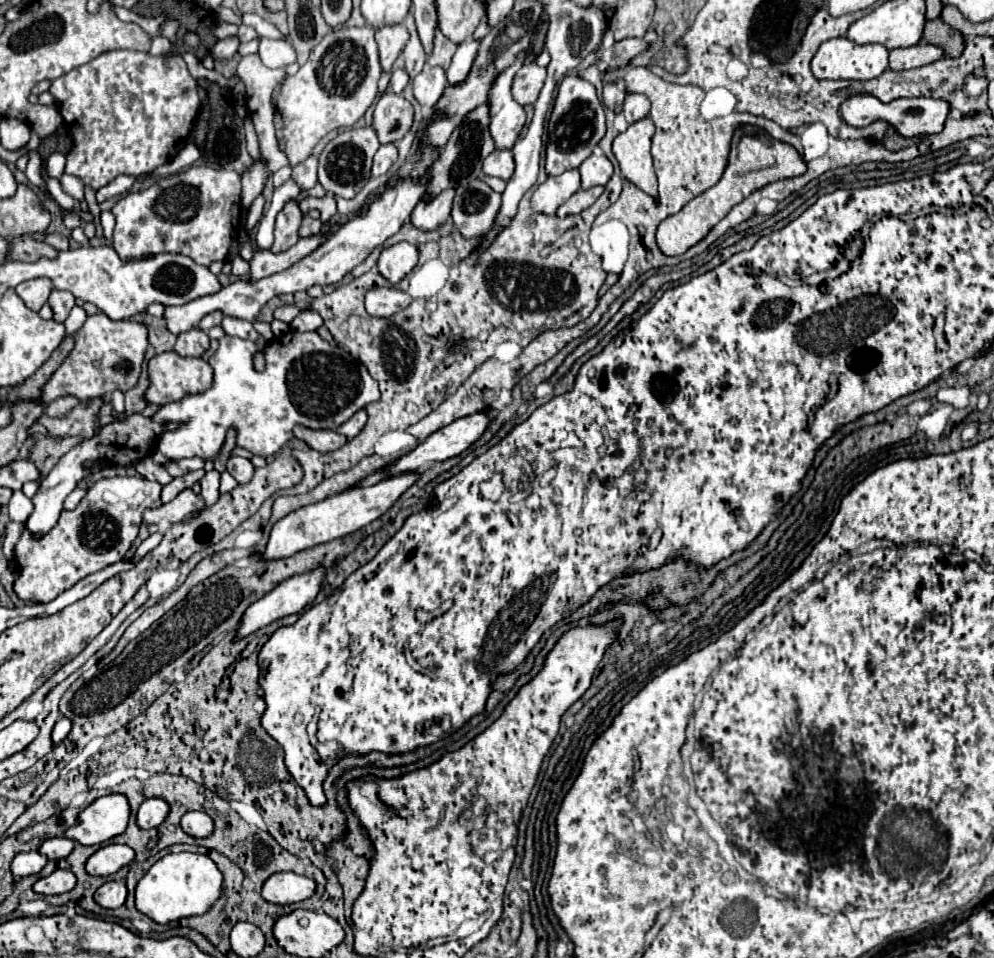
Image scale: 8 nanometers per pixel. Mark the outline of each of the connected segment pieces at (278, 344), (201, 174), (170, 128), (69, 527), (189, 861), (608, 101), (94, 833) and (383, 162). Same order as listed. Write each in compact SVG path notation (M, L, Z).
M286 332L264 348L266 370L256 372L252 358L258 346L250 340L222 336L218 350L208 364L214 370L214 382L200 394L188 394L180 402L160 406L152 416L158 424L178 424L178 430L166 430L158 440L158 450L170 460L198 456L214 460L226 440L226 430L236 428L236 444L256 456L276 454L290 438L294 424L312 430L338 428L358 410L380 398L378 382L368 374L364 364L356 364L348 352L336 344L328 344L318 332Z
M192 166L180 174L160 178L146 190L120 198L112 214L116 218L112 248L120 258L152 254L184 254L196 264L210 266L224 260L240 224L240 174L212 166Z
M132 50L104 52L88 64L70 70L52 82L50 94L74 140L74 148L66 156L66 174L82 178L92 190L100 190L118 174L148 174L166 164L166 160L172 160L188 142L200 110L198 84L190 76L182 56L164 58Z
M144 476L102 478L88 490L76 510L62 512L58 524L42 540L30 540L30 532L24 532L16 544L16 594L30 602L52 602L88 574L120 562L138 536L144 510L162 504L160 490L158 482L150 482Z
M178 852L160 858L136 886L136 908L158 924L186 916L200 916L212 908L222 894L222 872L206 854Z
M610 82L610 84L604 84L604 92L602 92L602 100L604 100L604 106L608 106L610 110L614 110L616 114L622 112L622 104L624 104L624 98L626 98L626 92Z
M108 794L94 800L78 816L78 822L66 830L66 838L84 846L102 844L126 830L130 806L126 796Z
M384 144L384 146L380 146L380 150L378 150L378 152L376 152L376 156L374 156L372 176L374 176L374 178L378 178L378 176L386 174L386 172L394 166L396 158L398 158L398 150L396 150L396 146L394 146L394 144Z

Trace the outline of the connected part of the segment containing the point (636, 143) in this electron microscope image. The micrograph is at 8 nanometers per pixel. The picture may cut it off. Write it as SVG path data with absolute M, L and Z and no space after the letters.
M644 118L628 126L626 132L618 134L612 144L612 152L620 164L622 176L650 196L656 192L656 176L650 156L652 136L654 122Z

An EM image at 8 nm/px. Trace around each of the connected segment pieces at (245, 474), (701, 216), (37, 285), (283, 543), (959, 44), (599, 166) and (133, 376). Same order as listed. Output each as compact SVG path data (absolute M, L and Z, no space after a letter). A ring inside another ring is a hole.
M232 456L232 458L228 460L228 472L230 472L240 484L244 484L244 482L250 482L250 478L252 478L252 474L254 474L254 466L252 466L252 462L246 460L246 458Z
M744 130L734 134L732 140L732 150L728 158L728 166L716 186L710 190L702 192L694 200L690 200L678 214L668 216L660 226L658 226L658 248L666 256L680 256L694 244L698 244L736 204L746 200L754 190L760 190L766 184L772 184L776 180L784 178L794 178L802 176L806 172L806 164L800 158L800 154L784 142L778 142L770 136L766 136L762 130L754 130L754 134L744 134Z
M46 278L26 280L26 282L22 282L22 284L16 286L16 294L18 294L18 296L24 300L24 304L26 304L30 310L34 310L34 312L38 312L38 310L46 304L50 292L52 292L52 284L50 284L50 280L46 280Z
M408 472L402 476L392 476L386 480L380 480L374 486L366 486L366 488L350 488L344 490L340 494L334 494L322 502L310 504L306 508L300 508L292 514L288 514L286 518L278 520L270 532L270 540L264 548L264 552L260 554L262 560L282 560L282 558L290 558L300 550L306 548L314 548L318 544L348 536L360 528L364 528L366 524L374 522L376 518L380 518L398 498L400 494L410 488L416 482L418 474L416 472Z
M940 18L926 22L924 34L920 44L934 44L944 50L950 58L958 58L964 50L964 36L958 30L952 30L948 24L944 24Z
M592 154L588 160L580 166L582 176L582 190L588 190L592 186L606 186L606 182L612 176L612 164L604 154Z
M98 312L90 316L76 334L76 346L66 356L62 366L52 374L52 378L42 386L40 400L50 404L58 396L72 394L80 400L94 400L110 394L112 390L130 390L136 386L140 376L140 366L148 346L148 332L142 324L120 320L114 322L106 314Z

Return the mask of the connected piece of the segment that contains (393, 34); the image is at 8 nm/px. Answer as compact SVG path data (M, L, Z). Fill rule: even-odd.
M392 24L392 26L382 26L376 30L376 42L380 50L380 64L384 72L388 72L402 52L404 44L408 42L408 30L404 24Z

